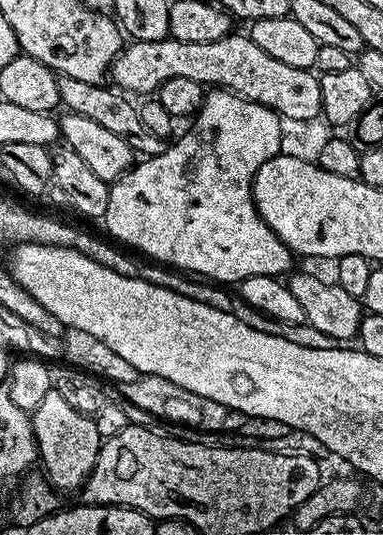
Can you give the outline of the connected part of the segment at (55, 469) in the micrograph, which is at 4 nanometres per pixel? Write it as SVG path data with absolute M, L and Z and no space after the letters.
M52 388L47 396L44 396L40 407L32 412L31 422L39 459L47 470L45 473L50 484L60 492L74 489L77 491L84 486L104 441L99 436L93 417L77 412L58 390Z

